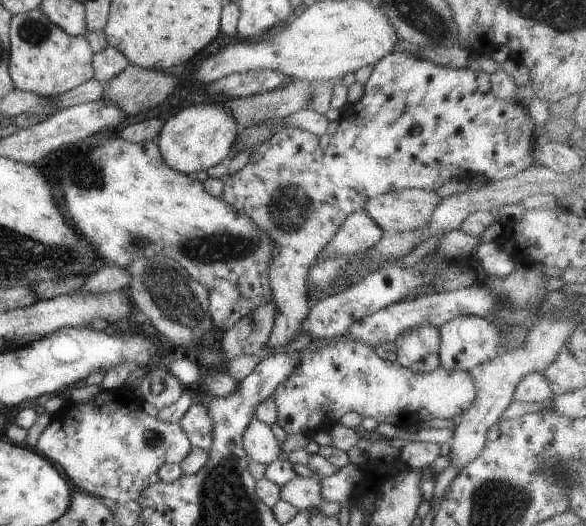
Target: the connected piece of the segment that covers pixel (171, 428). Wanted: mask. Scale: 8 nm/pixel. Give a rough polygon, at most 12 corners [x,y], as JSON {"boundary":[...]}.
{"boundary":[[127,386],[68,400],[34,448],[71,488],[135,501],[191,444]]}

